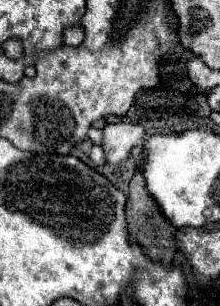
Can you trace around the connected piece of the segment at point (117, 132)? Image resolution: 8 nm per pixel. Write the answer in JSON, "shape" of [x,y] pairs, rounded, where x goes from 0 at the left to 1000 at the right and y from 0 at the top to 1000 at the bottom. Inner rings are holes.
{"shape":[[[536,402],[473,415],[473,500],[482,526],[509,539],[545,539],[555,526],[600,513],[600,487],[664,461],[664,428],[645,408]]]}

